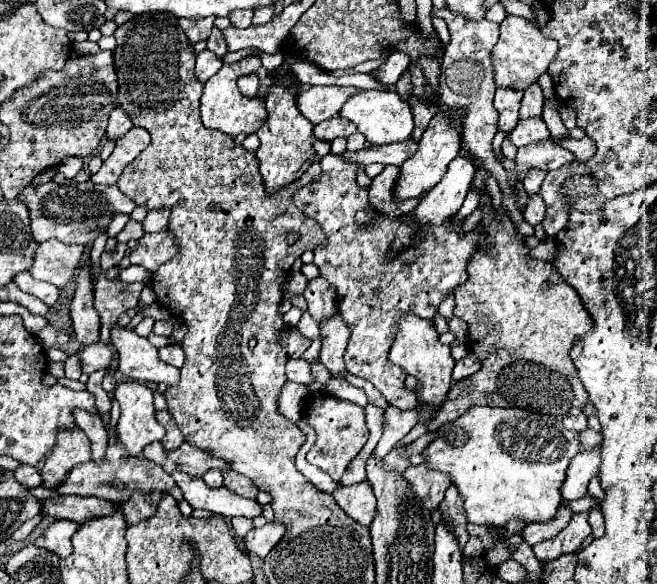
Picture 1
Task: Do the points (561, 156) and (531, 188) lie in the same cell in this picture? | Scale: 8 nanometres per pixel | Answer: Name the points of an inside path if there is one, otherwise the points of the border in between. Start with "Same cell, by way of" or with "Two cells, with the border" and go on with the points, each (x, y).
Two cells, with the border (521, 182), (524, 179), (524, 176), (527, 174), (527, 171), (529, 171), (529, 169), (540, 169), (547, 173)

